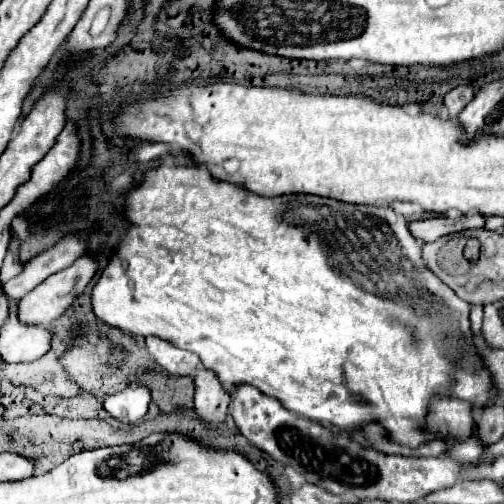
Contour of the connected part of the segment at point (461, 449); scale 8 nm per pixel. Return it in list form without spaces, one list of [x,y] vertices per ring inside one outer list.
[[[474,434],[474,436],[468,438],[468,442],[458,442],[458,444],[454,444],[448,454],[454,456],[454,460],[458,460],[458,462],[474,464],[476,460],[482,458],[482,452],[484,452],[484,450],[486,450],[486,448],[478,442],[478,434]]]

